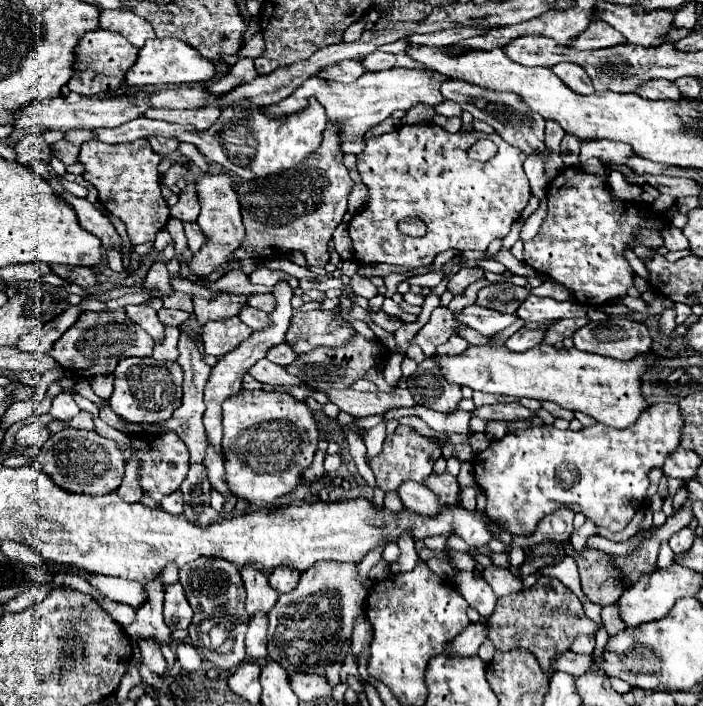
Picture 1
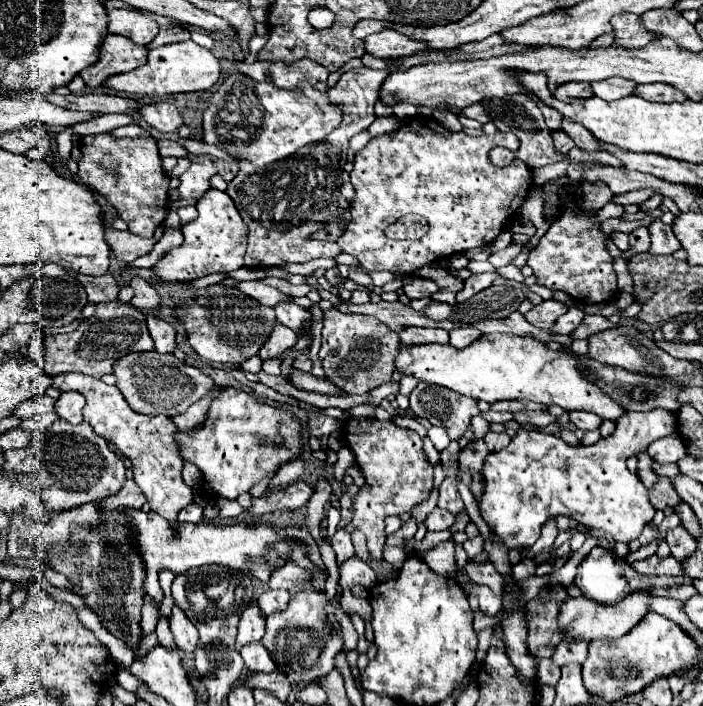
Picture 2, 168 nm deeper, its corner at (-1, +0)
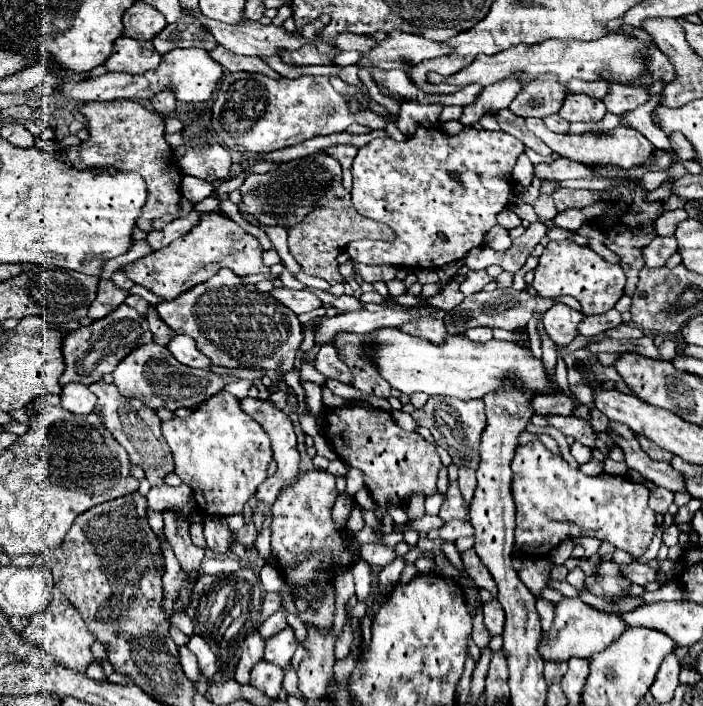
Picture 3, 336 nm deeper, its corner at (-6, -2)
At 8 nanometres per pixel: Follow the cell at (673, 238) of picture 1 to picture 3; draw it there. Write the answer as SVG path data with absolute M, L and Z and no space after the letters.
M656 236L646 248L644 248L644 262L650 268L660 268L666 264L666 260L678 250L674 236Z

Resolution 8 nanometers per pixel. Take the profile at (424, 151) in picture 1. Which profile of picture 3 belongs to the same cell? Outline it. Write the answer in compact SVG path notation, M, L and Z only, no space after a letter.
M418 128L408 140L392 140L392 138L374 138L372 142L368 142L366 146L362 146L354 158L354 164L352 164L352 176L354 176L354 186L352 186L352 202L354 202L354 208L370 218L370 220L376 220L376 222L384 222L388 224L394 232L396 232L396 240L394 242L374 242L374 240L356 240L356 242L350 242L346 246L346 252L350 256L352 262L362 262L362 264L368 264L368 266L374 266L374 264L388 264L388 266L402 266L402 268L442 268L444 264L450 264L454 260L462 260L472 248L476 246L482 246L484 242L484 234L496 224L496 216L510 206L510 198L514 196L514 186L512 186L512 168L518 160L520 154L524 154L526 146L506 134L506 132L488 132L488 130L476 130L476 128L464 128L460 134L456 136L450 136L446 134L444 130L440 128Z

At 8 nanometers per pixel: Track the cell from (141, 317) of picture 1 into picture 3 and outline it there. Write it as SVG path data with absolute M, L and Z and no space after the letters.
M176 334L176 336L172 336L172 338L168 340L168 346L166 346L166 348L172 352L172 356L174 356L178 362L182 362L182 364L186 364L186 366L204 368L204 370L208 370L208 366L210 366L208 358L204 358L204 354L200 354L200 352L196 350L196 342L192 342L192 338L188 338L186 334Z

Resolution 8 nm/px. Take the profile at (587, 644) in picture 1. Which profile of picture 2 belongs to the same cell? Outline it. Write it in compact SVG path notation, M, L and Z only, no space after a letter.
M563 640L557 648L555 648L555 654L551 656L553 658L553 664L555 666L565 666L569 662L585 662L587 658L587 642L569 642L569 640Z

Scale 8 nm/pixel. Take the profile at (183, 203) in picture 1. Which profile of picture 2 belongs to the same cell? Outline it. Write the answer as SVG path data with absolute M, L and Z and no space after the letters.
M189 156L189 158L191 166L179 178L181 180L179 192L183 198L201 198L209 190L209 178L217 174L217 168L207 166L211 162L207 162L207 158L203 156Z

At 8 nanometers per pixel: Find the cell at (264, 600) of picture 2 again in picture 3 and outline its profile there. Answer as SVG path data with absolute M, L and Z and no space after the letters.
M280 606L280 610L276 610L274 614L270 614L258 628L258 632L264 636L264 638L270 638L272 634L280 632L282 628L286 626L286 608Z

